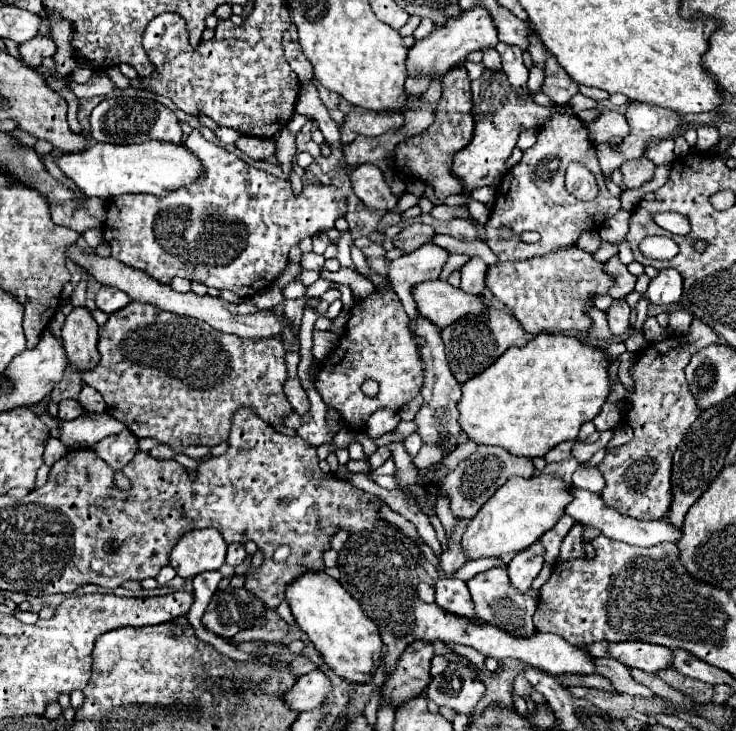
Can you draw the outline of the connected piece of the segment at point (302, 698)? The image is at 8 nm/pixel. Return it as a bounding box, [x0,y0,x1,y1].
[284,669,332,713]

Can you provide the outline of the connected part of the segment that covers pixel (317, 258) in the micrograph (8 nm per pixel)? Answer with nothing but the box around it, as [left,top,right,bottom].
[300,251,325,270]

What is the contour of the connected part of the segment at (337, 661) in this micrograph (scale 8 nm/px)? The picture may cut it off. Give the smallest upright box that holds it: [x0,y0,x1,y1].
[286,573,384,685]

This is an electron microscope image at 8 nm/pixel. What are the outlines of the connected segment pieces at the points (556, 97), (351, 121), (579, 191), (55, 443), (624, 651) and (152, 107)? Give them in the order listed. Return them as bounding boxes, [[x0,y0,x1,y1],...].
[[542,55,578,105],[340,111,404,145],[566,161,598,201],[44,437,68,467],[608,641,672,673],[90,97,182,145]]

